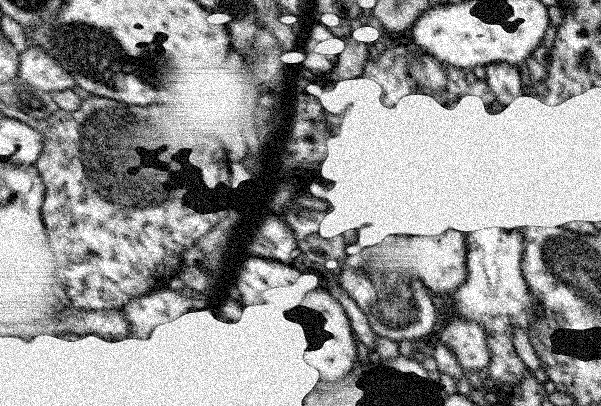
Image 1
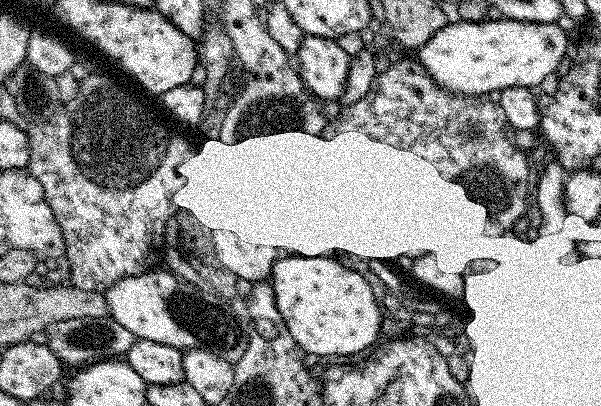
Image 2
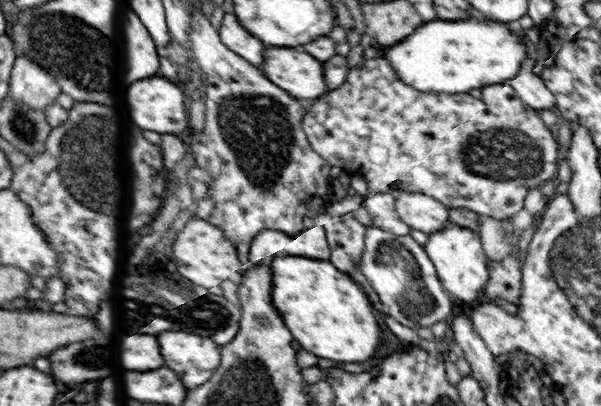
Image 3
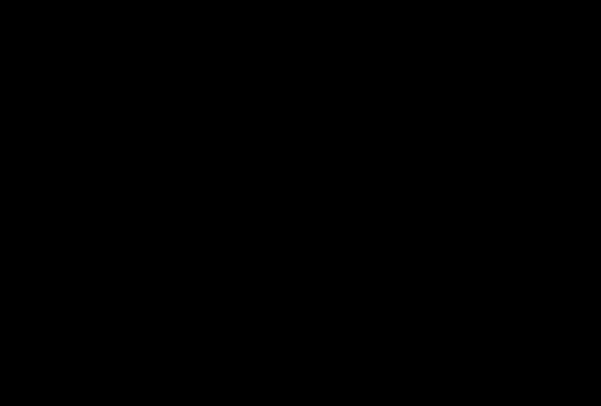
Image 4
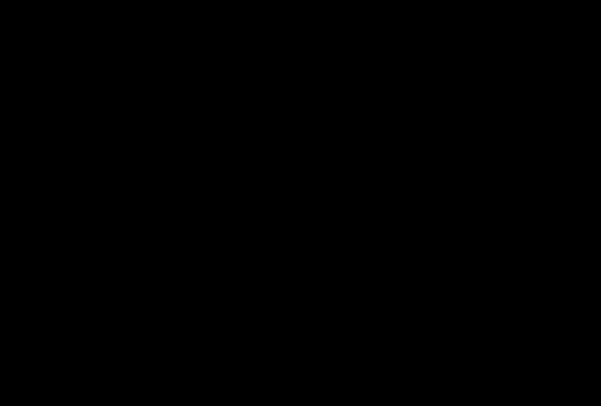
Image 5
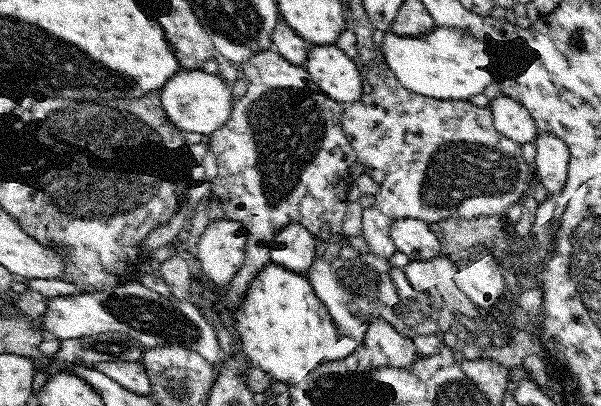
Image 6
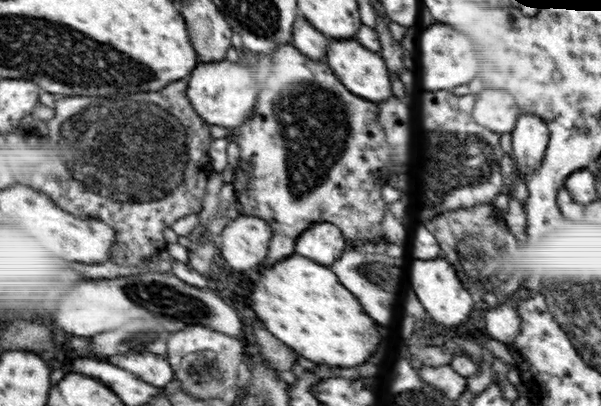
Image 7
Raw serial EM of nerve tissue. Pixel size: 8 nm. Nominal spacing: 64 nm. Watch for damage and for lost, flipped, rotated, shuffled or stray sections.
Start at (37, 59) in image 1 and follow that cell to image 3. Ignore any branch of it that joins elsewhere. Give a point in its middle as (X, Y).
(31, 84)

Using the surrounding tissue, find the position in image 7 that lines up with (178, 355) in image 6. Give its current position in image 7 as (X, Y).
(204, 339)

